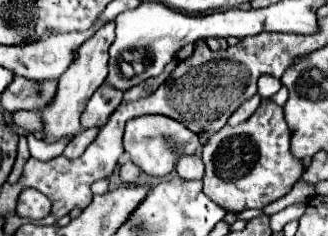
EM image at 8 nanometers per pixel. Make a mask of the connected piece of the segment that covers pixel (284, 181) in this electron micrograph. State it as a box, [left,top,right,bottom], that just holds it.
[202,100,304,212]

